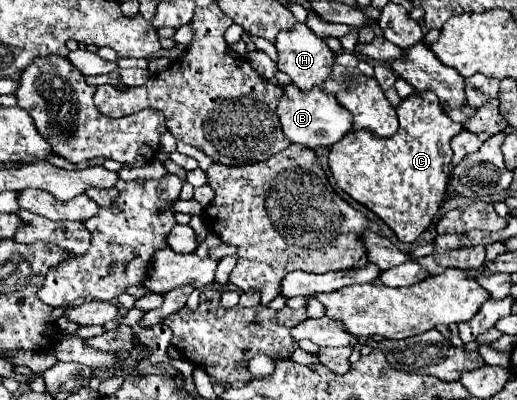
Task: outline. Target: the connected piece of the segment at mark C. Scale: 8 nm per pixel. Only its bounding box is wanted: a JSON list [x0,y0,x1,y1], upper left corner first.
[329,93,463,243]

